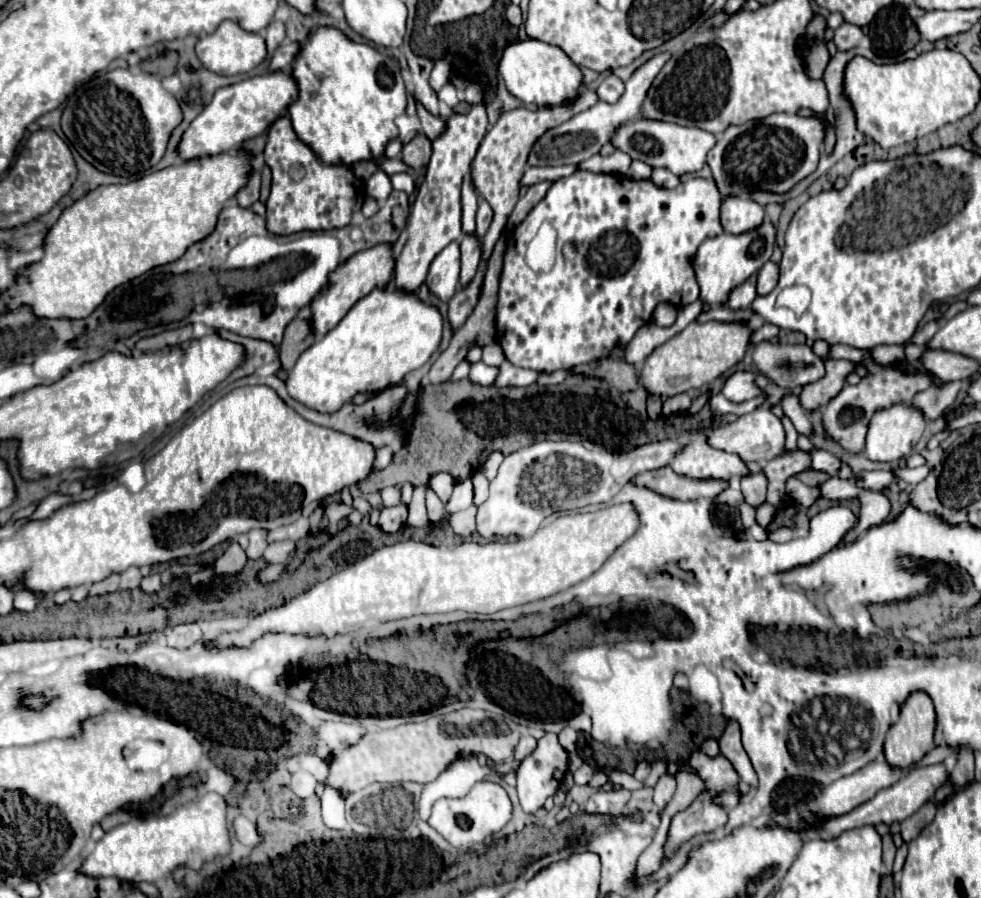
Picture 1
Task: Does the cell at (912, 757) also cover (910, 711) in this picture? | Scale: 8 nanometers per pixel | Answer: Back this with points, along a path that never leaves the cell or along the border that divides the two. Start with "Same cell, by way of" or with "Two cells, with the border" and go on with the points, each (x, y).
Same cell, by way of (912, 735)

